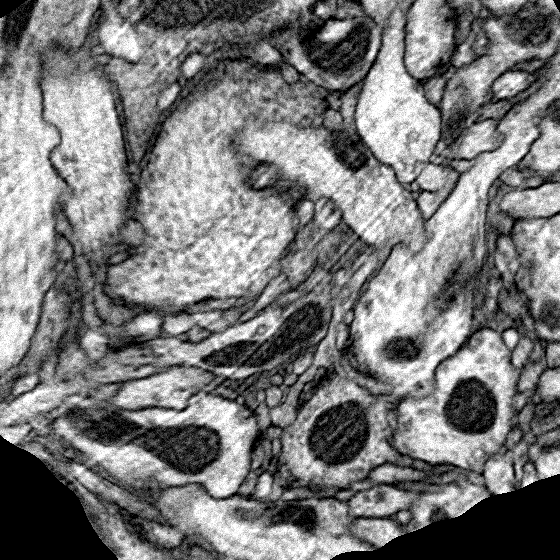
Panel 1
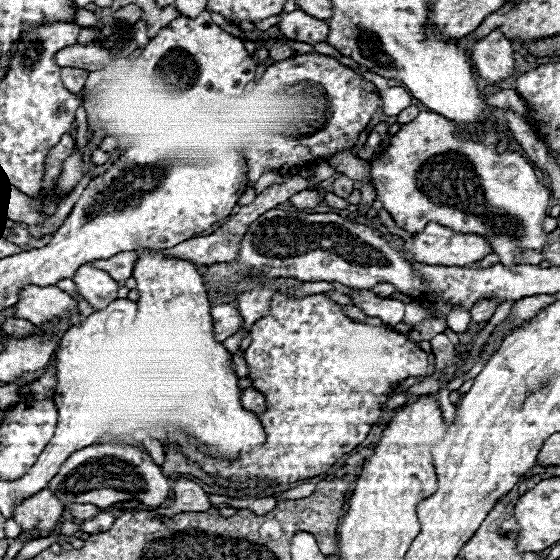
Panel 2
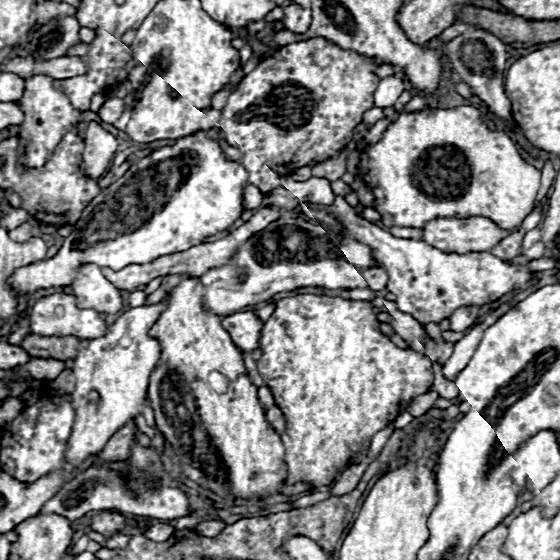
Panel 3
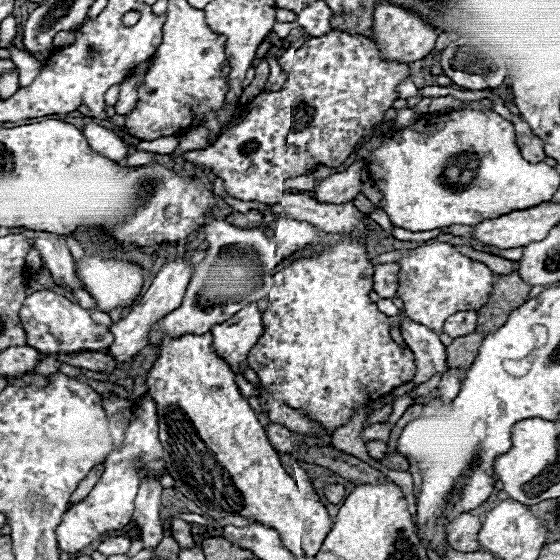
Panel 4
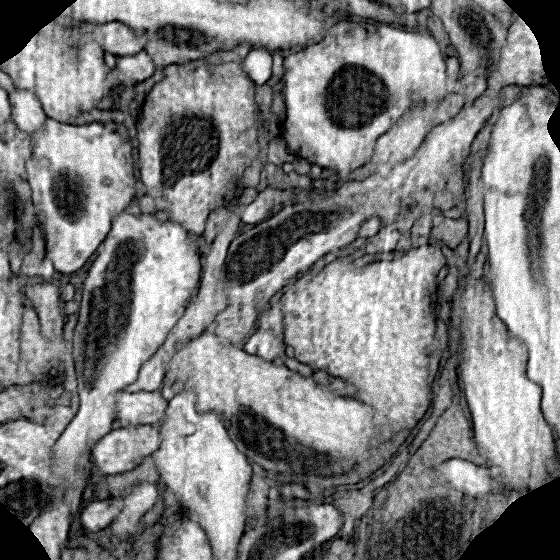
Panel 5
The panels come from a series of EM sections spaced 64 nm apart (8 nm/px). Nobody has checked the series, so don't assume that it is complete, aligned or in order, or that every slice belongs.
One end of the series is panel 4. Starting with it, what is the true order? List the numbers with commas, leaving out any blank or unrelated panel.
4, 3, 5, 2, 1

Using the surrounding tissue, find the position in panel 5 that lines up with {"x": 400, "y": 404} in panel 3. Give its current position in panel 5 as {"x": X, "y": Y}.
{"x": 433, "y": 301}

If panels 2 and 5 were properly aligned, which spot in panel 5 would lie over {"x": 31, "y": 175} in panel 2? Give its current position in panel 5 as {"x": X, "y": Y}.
{"x": 24, "y": 365}

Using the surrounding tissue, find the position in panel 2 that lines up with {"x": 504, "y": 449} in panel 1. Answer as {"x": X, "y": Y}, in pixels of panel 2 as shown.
{"x": 173, "y": 22}

